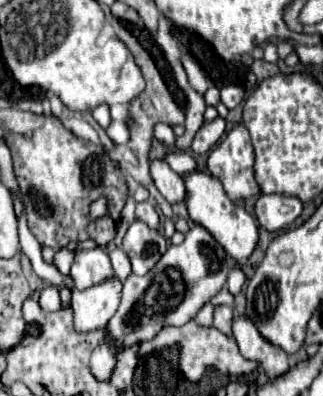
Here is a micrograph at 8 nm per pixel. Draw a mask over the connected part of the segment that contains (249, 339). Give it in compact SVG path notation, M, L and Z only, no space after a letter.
M246 317L234 319L234 339L240 347L242 357L256 361L268 379L282 377L290 371L288 355L282 349L276 349L276 345L268 345L268 341L256 333L256 327Z

